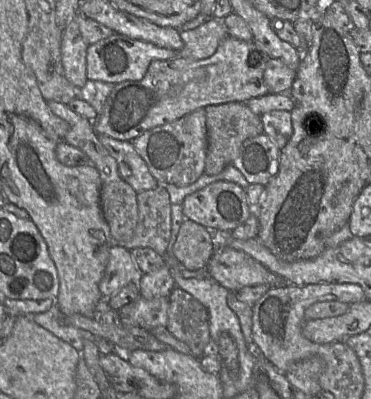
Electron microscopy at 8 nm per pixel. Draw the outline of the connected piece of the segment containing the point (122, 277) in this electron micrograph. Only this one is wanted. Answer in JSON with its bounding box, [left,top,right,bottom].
[99,244,140,299]

